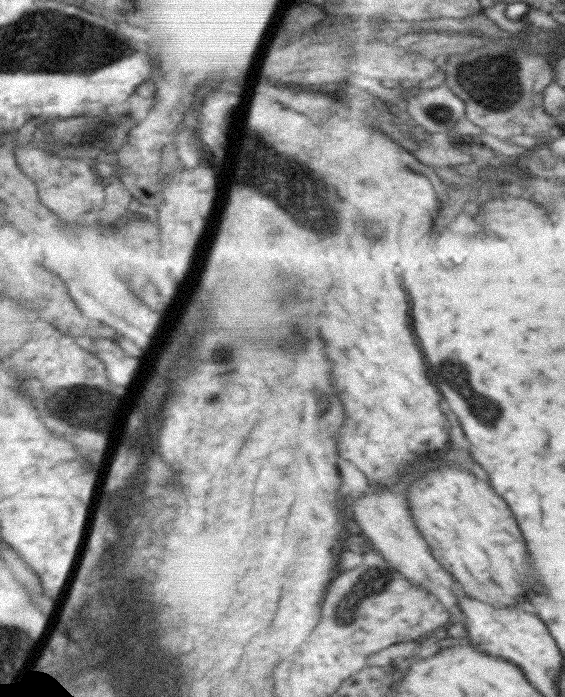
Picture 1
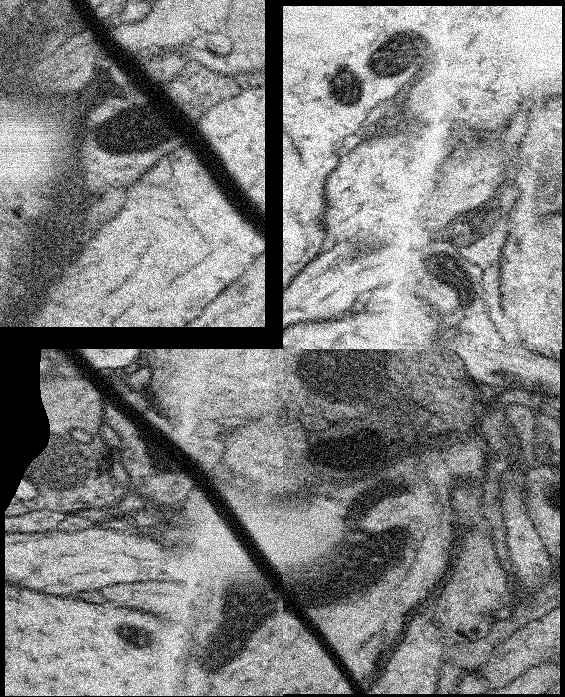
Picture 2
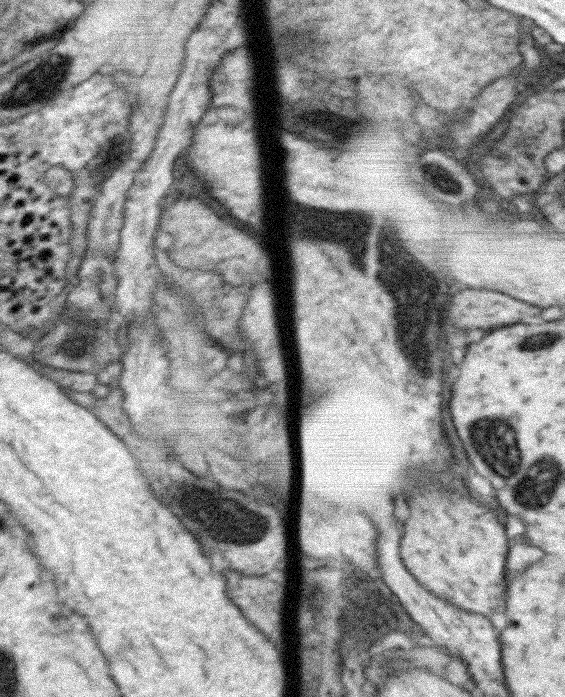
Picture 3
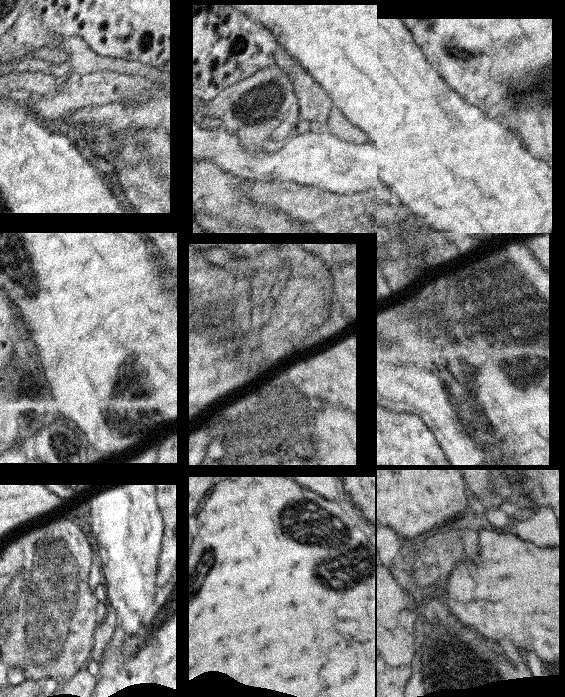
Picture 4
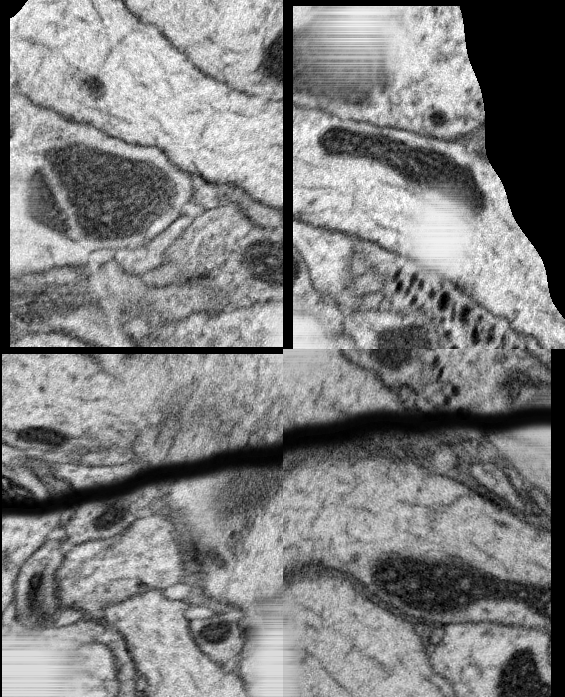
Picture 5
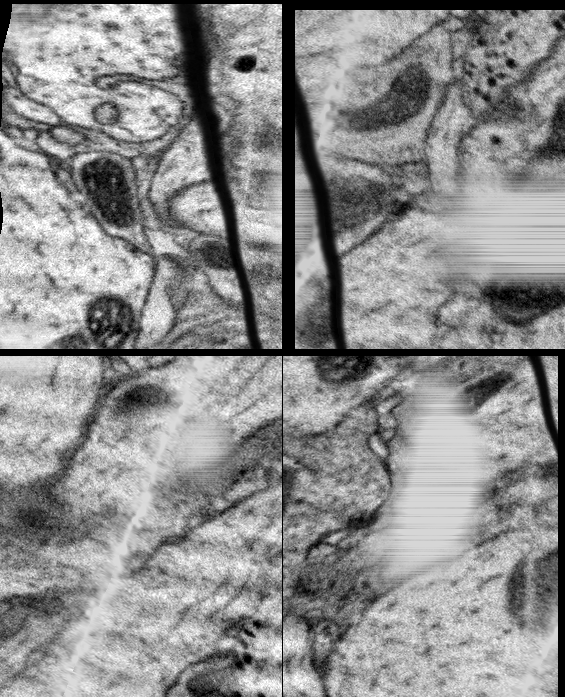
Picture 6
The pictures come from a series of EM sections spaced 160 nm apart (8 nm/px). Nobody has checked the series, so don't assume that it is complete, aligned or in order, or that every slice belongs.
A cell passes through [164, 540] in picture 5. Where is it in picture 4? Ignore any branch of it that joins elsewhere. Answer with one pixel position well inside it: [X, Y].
[126, 516]

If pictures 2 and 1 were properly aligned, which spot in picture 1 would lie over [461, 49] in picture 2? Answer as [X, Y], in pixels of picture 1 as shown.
[391, 367]

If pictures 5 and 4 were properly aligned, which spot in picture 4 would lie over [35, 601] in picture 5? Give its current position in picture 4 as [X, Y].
[132, 569]

